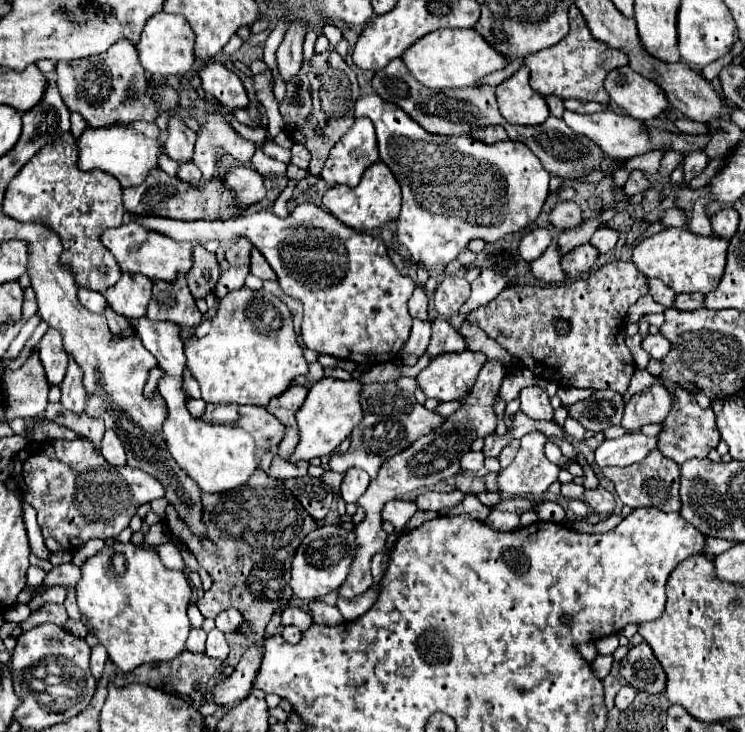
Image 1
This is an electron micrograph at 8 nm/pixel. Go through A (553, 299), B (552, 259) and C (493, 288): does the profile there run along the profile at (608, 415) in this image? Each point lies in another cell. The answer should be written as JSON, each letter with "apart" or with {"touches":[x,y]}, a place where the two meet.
{"A":{"touches":[611,389]},"B":"apart","C":"apart"}

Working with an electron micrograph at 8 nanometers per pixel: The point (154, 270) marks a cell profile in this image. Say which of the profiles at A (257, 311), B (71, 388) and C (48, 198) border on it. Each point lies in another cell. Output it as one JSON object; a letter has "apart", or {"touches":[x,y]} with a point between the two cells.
{"A":"apart","B":"apart","C":{"touches":[107,248]}}

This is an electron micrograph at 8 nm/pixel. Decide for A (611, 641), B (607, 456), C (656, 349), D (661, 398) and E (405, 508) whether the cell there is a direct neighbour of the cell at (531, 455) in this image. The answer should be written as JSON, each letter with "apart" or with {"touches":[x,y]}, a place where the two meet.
{"A":"apart","B":"apart","C":"apart","D":"apart","E":"apart"}

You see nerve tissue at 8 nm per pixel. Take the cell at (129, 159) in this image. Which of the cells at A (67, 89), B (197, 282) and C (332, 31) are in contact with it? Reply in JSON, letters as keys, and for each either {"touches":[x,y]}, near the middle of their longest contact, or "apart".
{"A":{"touches":[108,125]},"B":"apart","C":"apart"}

